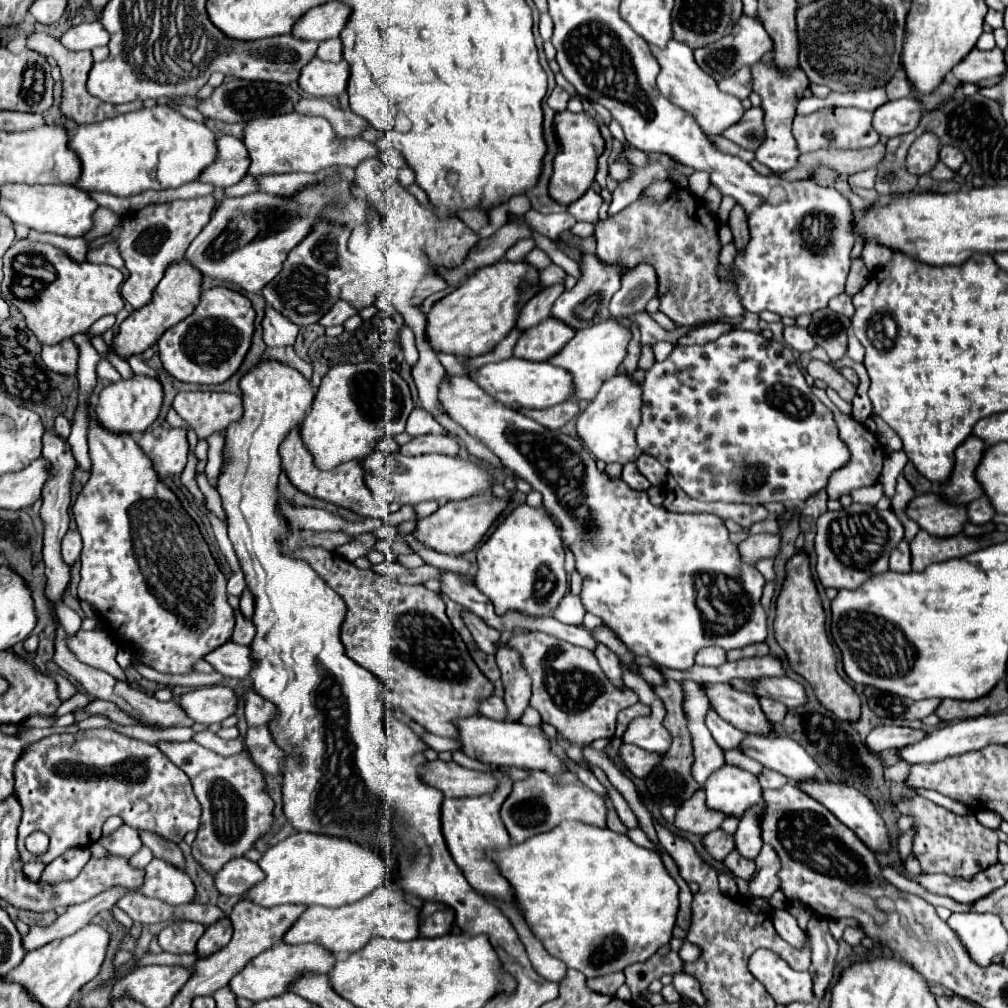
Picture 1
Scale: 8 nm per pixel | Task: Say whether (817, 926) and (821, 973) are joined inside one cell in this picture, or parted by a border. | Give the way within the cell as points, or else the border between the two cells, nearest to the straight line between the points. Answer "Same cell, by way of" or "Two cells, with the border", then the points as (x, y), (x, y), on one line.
Same cell, by way of (818, 950)

